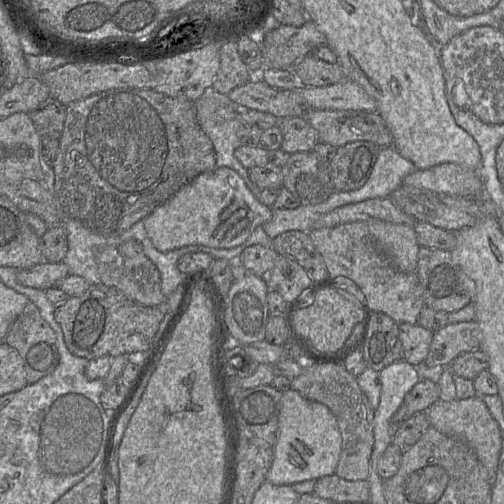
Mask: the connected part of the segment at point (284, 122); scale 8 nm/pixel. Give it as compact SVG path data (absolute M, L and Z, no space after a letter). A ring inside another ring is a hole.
M304 116L280 118L278 126L282 133L280 149L289 154L311 151L319 142L317 131Z

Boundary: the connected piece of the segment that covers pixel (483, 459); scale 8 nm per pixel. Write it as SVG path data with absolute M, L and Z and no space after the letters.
M480 396L453 401L437 400L427 411L430 425L444 435L467 443L475 452L479 462L488 475L492 488L502 448L502 436L498 423Z

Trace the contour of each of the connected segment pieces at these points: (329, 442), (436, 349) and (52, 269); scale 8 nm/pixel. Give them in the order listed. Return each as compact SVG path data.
M289 389L282 393L273 460L266 480L273 485L293 485L335 474L342 438L335 415L324 404Z
M475 320L448 323L433 332L429 352L424 364L429 367L448 367L462 353L481 347L481 331Z
M64 262L40 263L18 269L17 280L24 286L47 290L69 274L69 268Z

